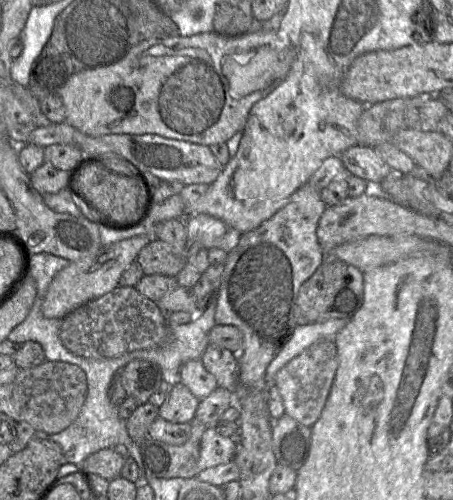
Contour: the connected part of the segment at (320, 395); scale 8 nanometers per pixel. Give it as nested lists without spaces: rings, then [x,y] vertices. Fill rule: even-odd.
[[[333,340],[319,341],[288,362],[274,380],[283,398],[285,414],[312,427],[325,406],[337,368],[338,356]]]

